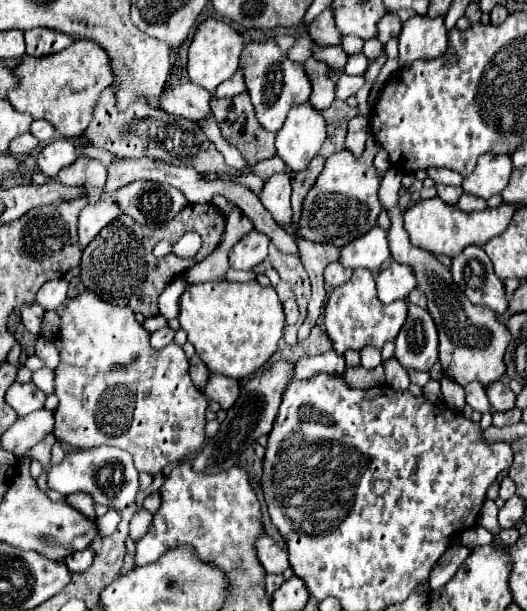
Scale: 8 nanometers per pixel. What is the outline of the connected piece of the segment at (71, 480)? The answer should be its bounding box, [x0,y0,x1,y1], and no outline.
[47,447,139,511]

